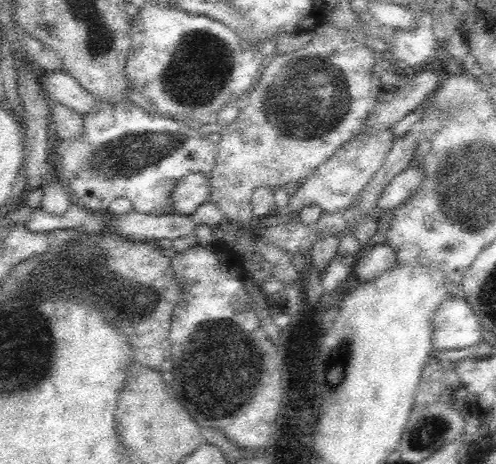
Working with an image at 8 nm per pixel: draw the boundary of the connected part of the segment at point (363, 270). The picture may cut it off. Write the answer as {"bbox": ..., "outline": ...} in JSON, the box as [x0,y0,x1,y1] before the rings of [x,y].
{"bbox":[352,243,397,284],"outline":[[[377,243],[375,246],[367,247],[361,252],[361,258],[355,264],[352,280],[361,280],[361,284],[381,276],[383,272],[395,268],[397,256],[393,248],[387,243]]]}

